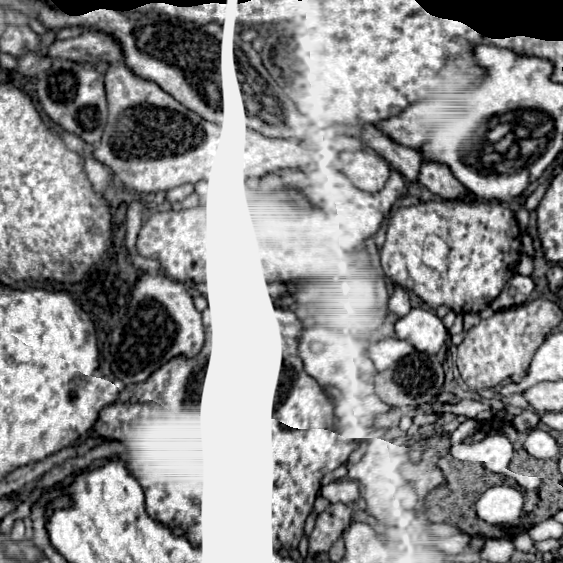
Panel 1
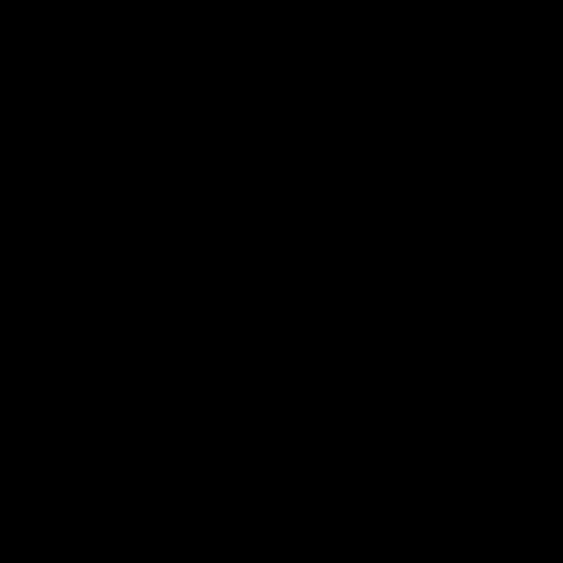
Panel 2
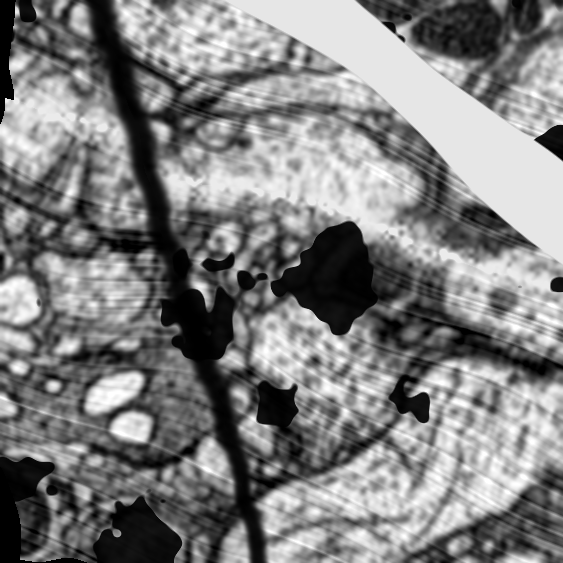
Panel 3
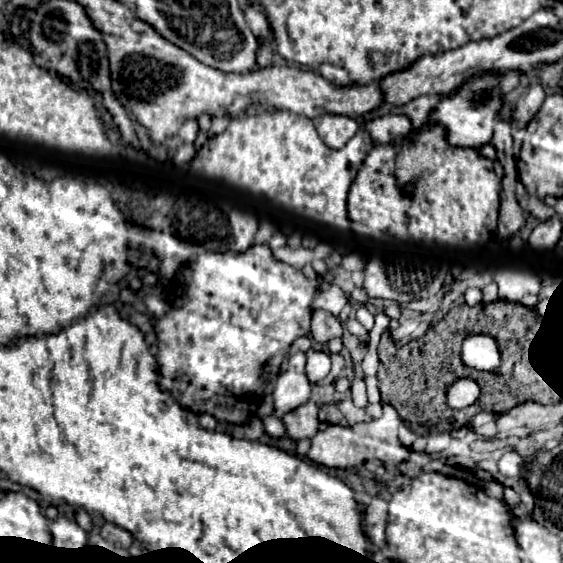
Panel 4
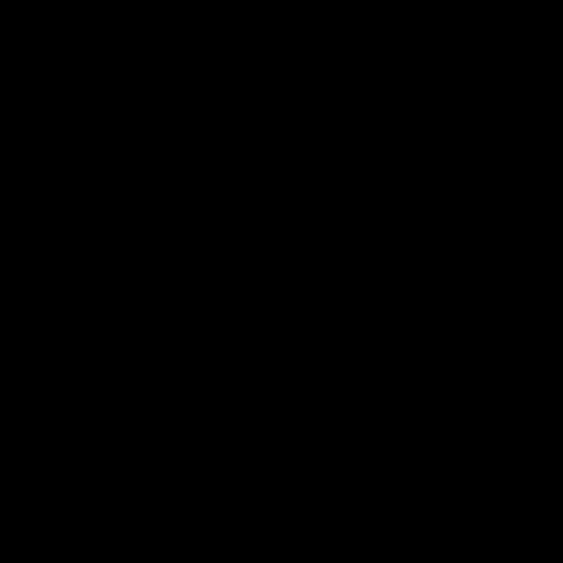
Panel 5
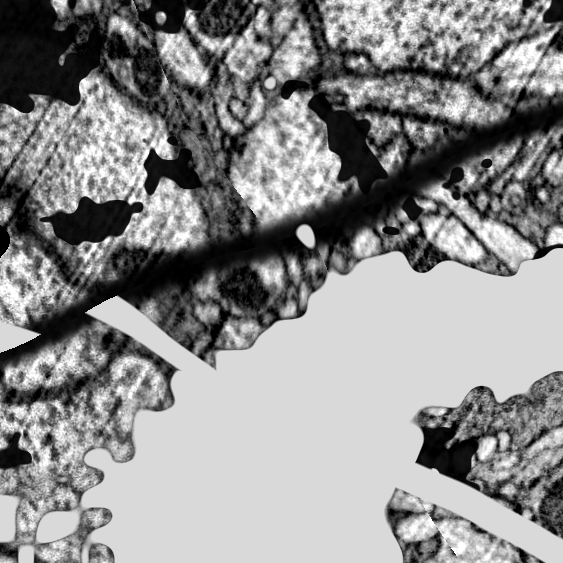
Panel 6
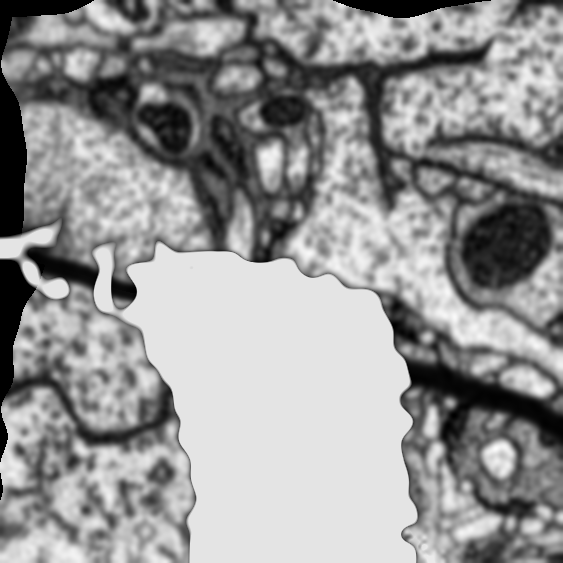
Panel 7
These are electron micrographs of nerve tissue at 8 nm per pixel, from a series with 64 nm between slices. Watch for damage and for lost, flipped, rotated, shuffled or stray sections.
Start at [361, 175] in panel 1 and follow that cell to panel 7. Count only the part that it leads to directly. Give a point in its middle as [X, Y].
[434, 182]

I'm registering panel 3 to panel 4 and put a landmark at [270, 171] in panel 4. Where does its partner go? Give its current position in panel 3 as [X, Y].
[299, 154]

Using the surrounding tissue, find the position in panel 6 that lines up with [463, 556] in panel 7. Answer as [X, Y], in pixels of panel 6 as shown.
[411, 553]

